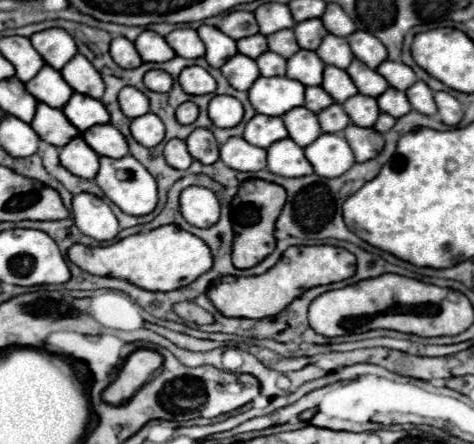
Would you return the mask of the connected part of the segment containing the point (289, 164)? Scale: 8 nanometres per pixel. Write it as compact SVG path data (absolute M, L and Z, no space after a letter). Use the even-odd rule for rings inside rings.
M283 138L267 148L267 170L287 178L313 174L313 166L305 158L303 148L297 146L291 138Z

